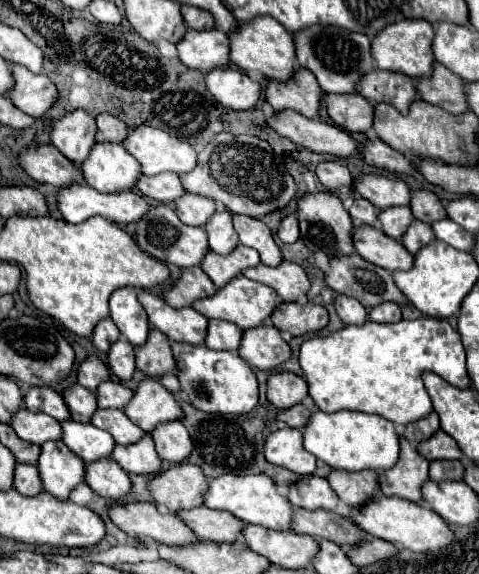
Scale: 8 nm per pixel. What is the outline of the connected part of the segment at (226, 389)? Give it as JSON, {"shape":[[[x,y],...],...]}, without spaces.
{"shape":[[[171,343],[177,363],[177,379],[187,401],[205,413],[249,413],[259,401],[259,387],[253,369],[233,351],[213,351],[205,345]]]}

